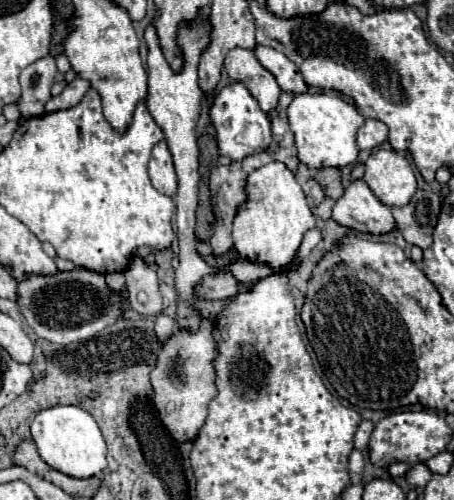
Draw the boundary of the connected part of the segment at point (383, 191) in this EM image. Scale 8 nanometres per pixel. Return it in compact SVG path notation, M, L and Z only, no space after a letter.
M375 149L365 161L363 181L387 207L407 205L417 189L411 163L397 151Z

